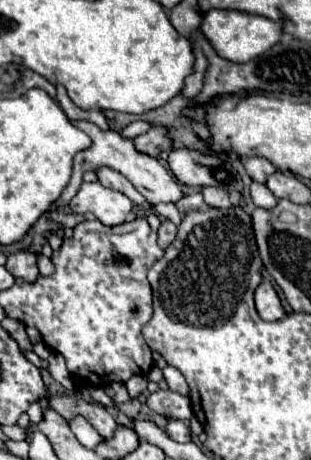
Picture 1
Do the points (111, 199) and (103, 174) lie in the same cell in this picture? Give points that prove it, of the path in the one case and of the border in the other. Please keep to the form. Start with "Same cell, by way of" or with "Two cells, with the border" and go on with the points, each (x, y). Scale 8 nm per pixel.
Two cells, with the border (98, 181), (107, 188), (118, 190), (119, 192), (123, 192), (123, 194), (129, 196), (129, 198), (131, 198), (136, 207)

